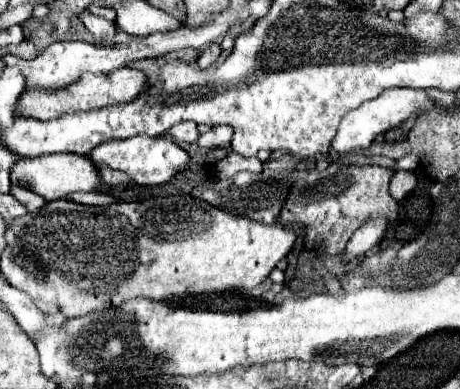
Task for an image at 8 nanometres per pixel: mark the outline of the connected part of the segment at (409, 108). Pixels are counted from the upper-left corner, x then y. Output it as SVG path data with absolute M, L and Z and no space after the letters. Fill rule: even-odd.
M388 89L380 97L370 99L366 103L362 103L358 109L352 109L350 113L346 113L346 117L340 121L338 133L332 141L332 149L336 149L338 153L366 149L366 147L370 147L370 143L374 141L374 137L378 133L386 133L388 129L394 129L400 123L404 123L406 119L418 117L418 115L430 111L432 107L434 107L434 101L422 89Z

